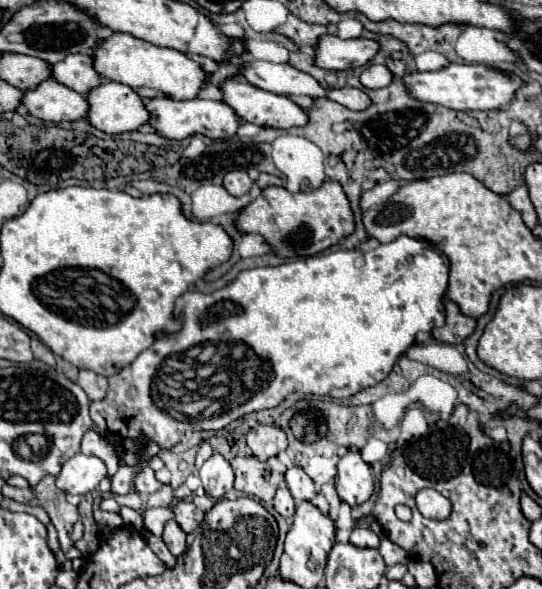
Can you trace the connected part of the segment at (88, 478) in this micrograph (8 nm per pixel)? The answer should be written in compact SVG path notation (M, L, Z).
M77 453L61 467L55 485L69 495L85 495L105 479L105 473L105 463L99 457Z

